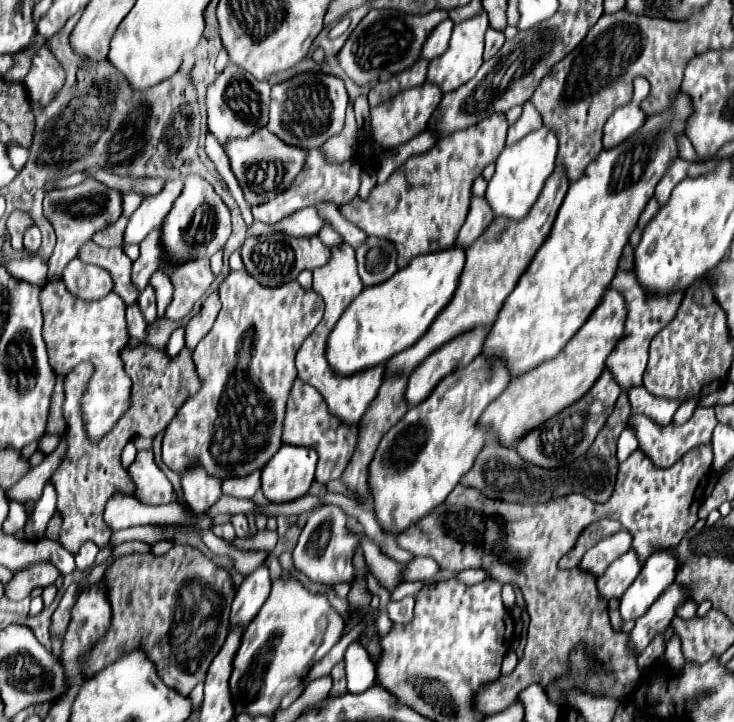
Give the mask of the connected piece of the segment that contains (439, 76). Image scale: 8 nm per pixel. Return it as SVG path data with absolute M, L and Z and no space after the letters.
M482 10L480 14L476 14L474 18L470 18L470 20L464 20L464 22L460 22L460 24L456 24L456 26L454 26L454 32L452 32L452 40L450 40L448 50L446 50L442 56L438 56L438 58L434 58L434 60L430 62L428 78L426 78L426 80L432 80L434 84L438 84L444 94L456 90L456 88L462 86L462 84L466 84L466 82L478 72L478 68L480 68L480 64L482 64L484 34L486 34L488 26L490 26L490 24L488 24L488 16L486 16L484 10Z

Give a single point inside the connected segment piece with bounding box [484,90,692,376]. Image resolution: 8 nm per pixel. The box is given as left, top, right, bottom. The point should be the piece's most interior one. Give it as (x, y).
(566, 280)

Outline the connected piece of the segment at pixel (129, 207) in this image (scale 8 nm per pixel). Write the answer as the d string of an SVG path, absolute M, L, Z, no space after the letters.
M128 192L124 194L124 216L132 216L132 212L142 204L144 194L136 194L136 192Z

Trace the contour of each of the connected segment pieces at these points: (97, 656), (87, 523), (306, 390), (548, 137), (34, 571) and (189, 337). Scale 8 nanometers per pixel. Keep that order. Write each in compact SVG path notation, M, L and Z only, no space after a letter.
M172 546L164 556L126 554L104 572L106 596L112 606L108 632L82 658L84 678L98 674L126 652L142 648L156 664L168 688L188 696L206 678L206 670L228 636L230 604L234 598L232 576L192 546Z
M140 344L134 350L124 348L122 350L124 370L132 378L132 408L128 410L128 416L124 416L124 420L120 420L120 424L116 424L116 428L98 446L92 446L88 444L88 440L84 440L84 432L80 424L80 396L86 384L82 364L72 368L66 374L62 416L66 422L68 448L64 454L64 462L72 466L58 466L50 482L54 484L56 496L58 496L56 510L62 516L62 528L60 528L58 542L68 552L78 554L78 548L84 542L94 542L98 548L104 548L110 542L112 530L102 518L106 502L116 492L126 494L126 496L136 494L136 486L121 464L122 450L136 436L154 438L156 434L162 434L166 426L170 424L172 416L184 404L184 400L188 396L194 396L200 390L200 380L194 372L194 364L190 356L192 354L186 348L180 352L180 358L174 358L174 360L170 360L166 352L158 352L152 346L144 346L144 344Z
M294 380L288 396L286 416L284 416L284 432L282 432L282 444L290 446L308 446L314 448L324 460L324 484L330 480L340 480L340 474L348 466L348 460L352 458L356 444L358 444L358 424L346 424L340 418L332 416L326 408L324 398L316 388L310 384L304 384L302 380Z
M546 126L532 130L520 142L506 146L496 162L496 172L486 188L486 198L494 210L494 216L522 220L536 202L546 178L552 174L556 154L558 154L556 132Z
M50 562L32 564L32 566L22 568L22 570L18 570L14 574L14 578L10 580L10 584L6 584L4 596L8 600L22 600L22 598L30 596L30 592L34 588L52 586L58 576L60 576L58 568L54 564L50 564Z
M215 290L204 300L204 306L200 314L196 314L190 324L186 326L186 348L194 352L198 342L210 332L214 320L216 320L218 311L220 311L221 302L218 296L218 290Z

